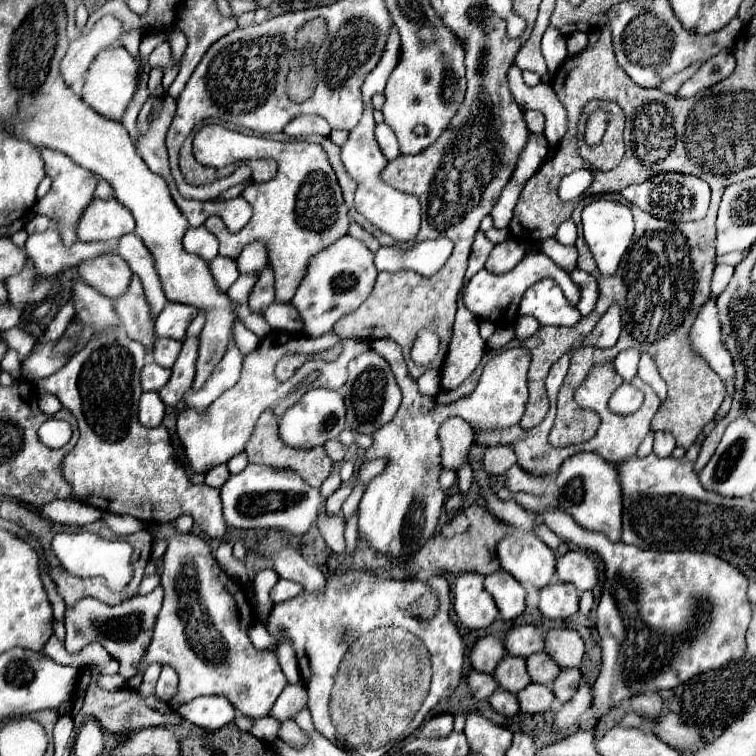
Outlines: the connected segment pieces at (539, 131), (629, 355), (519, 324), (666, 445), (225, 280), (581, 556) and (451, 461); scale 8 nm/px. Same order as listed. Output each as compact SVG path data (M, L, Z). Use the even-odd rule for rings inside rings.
M526 111L524 113L524 119L526 119L526 125L532 133L536 135L544 135L544 117L540 117L540 113L536 111Z
M628 349L614 359L614 369L624 377L624 381L630 381L638 371L638 361L640 361L640 351Z
M518 317L516 321L516 339L524 341L528 339L530 335L534 335L538 331L540 323L534 319L534 317Z
M656 431L654 434L653 452L659 457L670 456L676 441L671 433L664 431Z
M216 257L214 261L210 261L210 271L218 283L220 291L228 291L228 287L238 279L238 269L236 269L236 261L228 259L228 257Z
M570 549L556 559L556 579L576 585L578 591L592 591L598 585L598 565L582 549Z
M456 417L456 422L444 422L438 436L442 445L441 464L444 469L457 471L469 463L469 450L474 443L474 435L466 421Z

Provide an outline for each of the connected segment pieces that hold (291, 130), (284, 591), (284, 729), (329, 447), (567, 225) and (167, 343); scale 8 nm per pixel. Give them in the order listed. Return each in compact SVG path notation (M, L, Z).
M304 115L304 117L296 117L292 119L286 127L284 127L284 133L290 135L290 137L308 137L308 135L314 135L314 133L320 133L320 135L328 135L332 129L330 125L318 117L318 115Z
M278 579L278 583L274 585L274 589L270 591L270 599L274 603L282 603L286 599L292 599L296 595L302 593L302 585L294 583L294 581L286 581L286 579Z
M292 719L280 723L278 739L284 741L284 743L288 743L288 745L292 745L292 747L300 747L300 745L304 745L304 741L306 741L304 733L298 729L298 725L296 725Z
M338 439L326 441L326 443L324 443L324 449L328 451L328 457L330 457L334 463L338 463L338 461L344 459L344 445L342 445Z
M564 221L560 227L558 227L558 233L556 233L556 239L564 245L574 245L576 241L576 225L574 221Z
M156 339L154 341L154 347L152 347L152 353L150 353L150 359L156 361L158 365L162 367L172 367L178 353L182 349L182 343L180 341L172 341L172 339Z

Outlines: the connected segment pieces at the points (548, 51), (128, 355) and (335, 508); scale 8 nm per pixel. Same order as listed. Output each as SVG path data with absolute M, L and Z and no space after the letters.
M552 25L546 29L546 33L542 37L542 53L544 53L544 59L546 59L550 73L556 73L560 63L568 57L566 41L560 41L560 37L562 37L560 31Z
M110 327L108 331L90 339L88 345L82 351L78 351L74 357L70 357L70 361L54 375L36 381L38 391L56 395L62 407L68 409L78 421L80 439L76 447L62 461L62 477L72 487L72 497L84 505L92 505L96 509L116 515L127 514L134 519L140 519L142 523L170 523L178 515L186 513L194 517L194 521L208 537L222 541L226 537L226 521L220 509L222 505L220 491L205 484L190 483L186 471L180 469L180 465L176 465L168 431L164 427L150 429L140 425L138 421L136 409L138 409L138 399L142 395L140 371L144 367L144 359L146 359L144 345L126 339L122 327Z
M342 483L342 487L338 489L338 491L334 491L328 499L326 499L326 511L330 513L330 515L336 515L336 513L340 513L340 507L342 507L342 503L344 503L344 499L350 495L350 485L344 485Z

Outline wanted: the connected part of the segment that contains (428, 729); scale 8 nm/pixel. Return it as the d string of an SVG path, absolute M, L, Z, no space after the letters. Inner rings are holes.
M444 713L444 715L434 715L420 727L420 737L446 737L454 729L454 717Z

